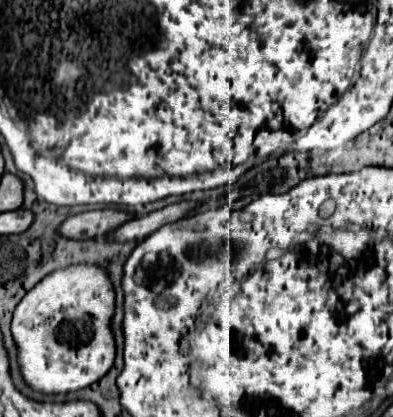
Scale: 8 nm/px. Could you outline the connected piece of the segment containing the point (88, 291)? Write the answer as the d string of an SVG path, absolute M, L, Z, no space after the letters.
M93 264L71 266L45 276L17 304L11 322L25 384L45 394L67 394L103 378L115 360L115 340L109 330L113 308L113 286L105 270L93 268Z

